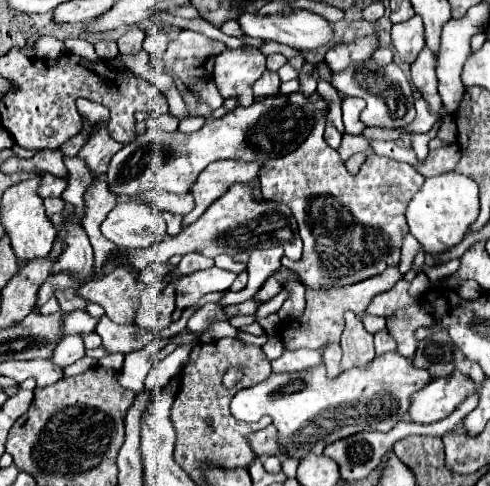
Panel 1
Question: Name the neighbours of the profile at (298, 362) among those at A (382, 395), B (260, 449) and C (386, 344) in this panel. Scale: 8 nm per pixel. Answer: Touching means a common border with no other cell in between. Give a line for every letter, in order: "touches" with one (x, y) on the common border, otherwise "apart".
A: touches (299, 370)
B: apart
C: apart

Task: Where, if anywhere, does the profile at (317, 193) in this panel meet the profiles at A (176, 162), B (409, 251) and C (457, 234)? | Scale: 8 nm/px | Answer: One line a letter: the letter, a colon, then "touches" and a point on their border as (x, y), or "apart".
A: touches (299, 144)
B: touches (401, 249)
C: touches (408, 203)

